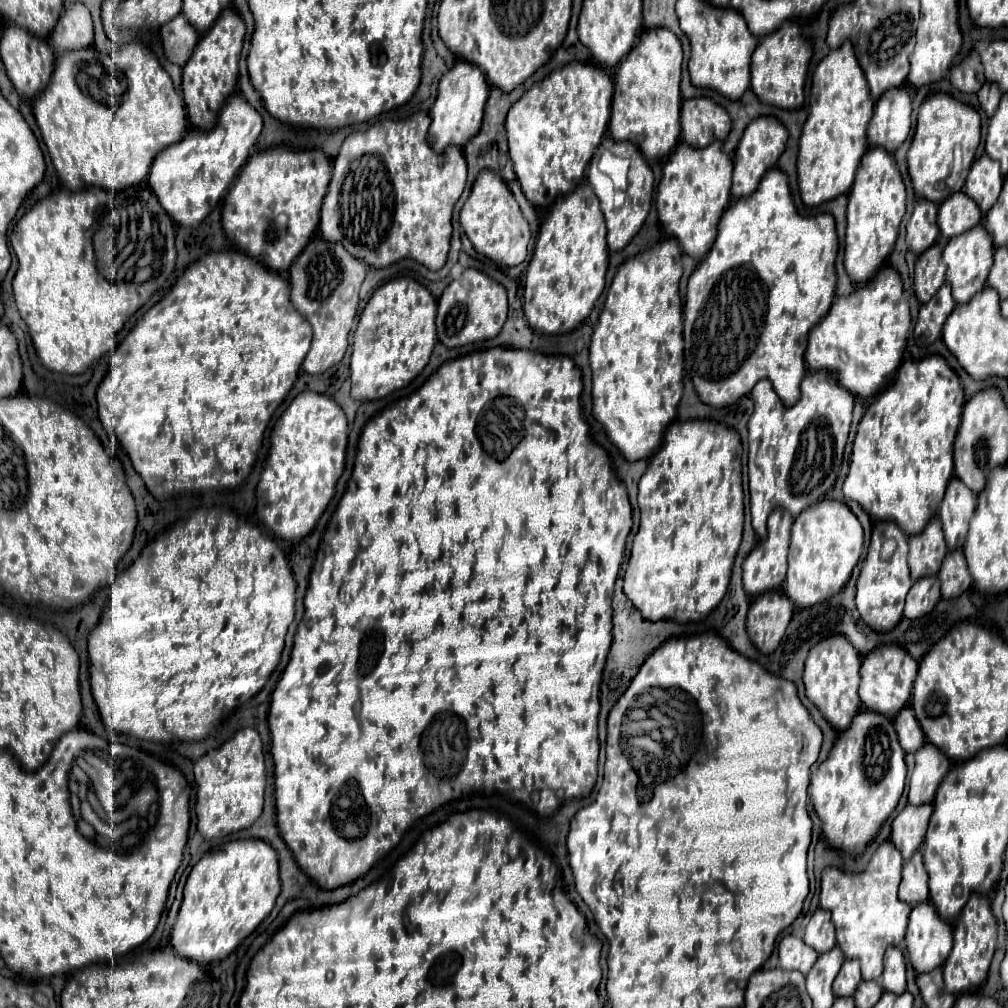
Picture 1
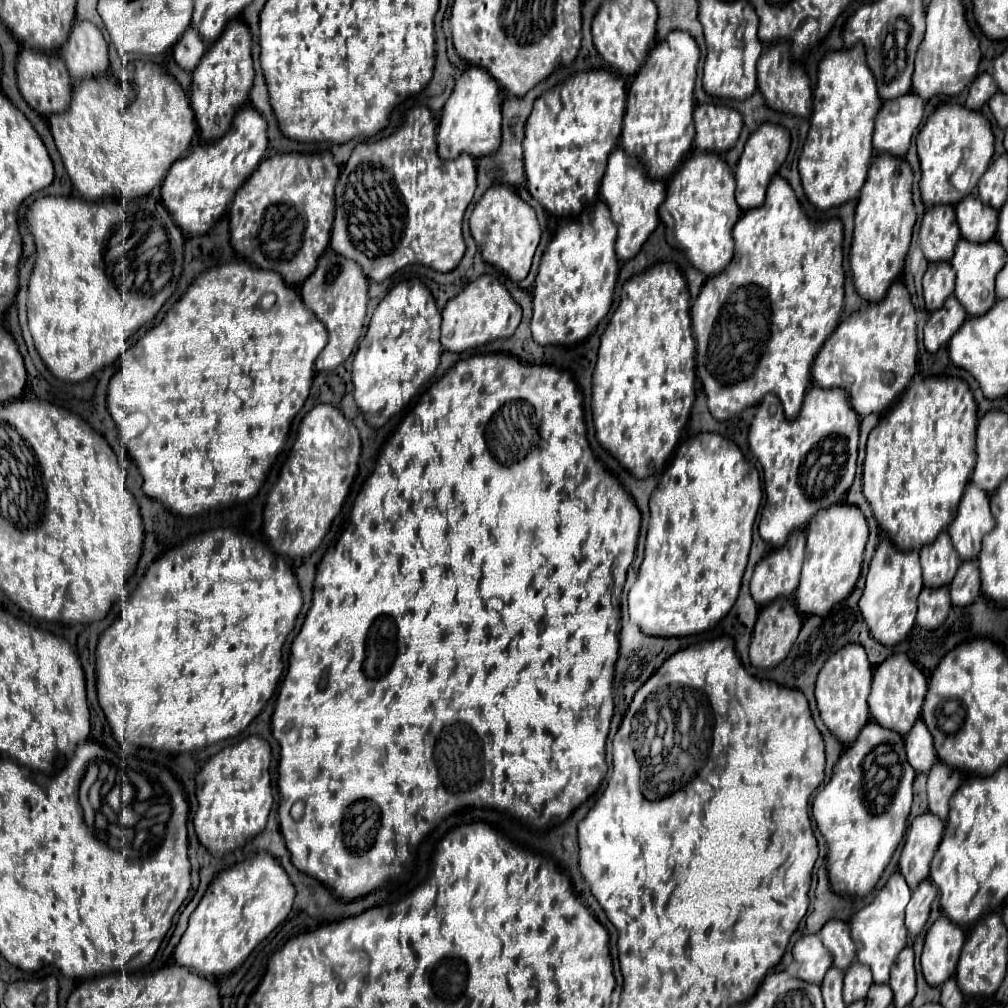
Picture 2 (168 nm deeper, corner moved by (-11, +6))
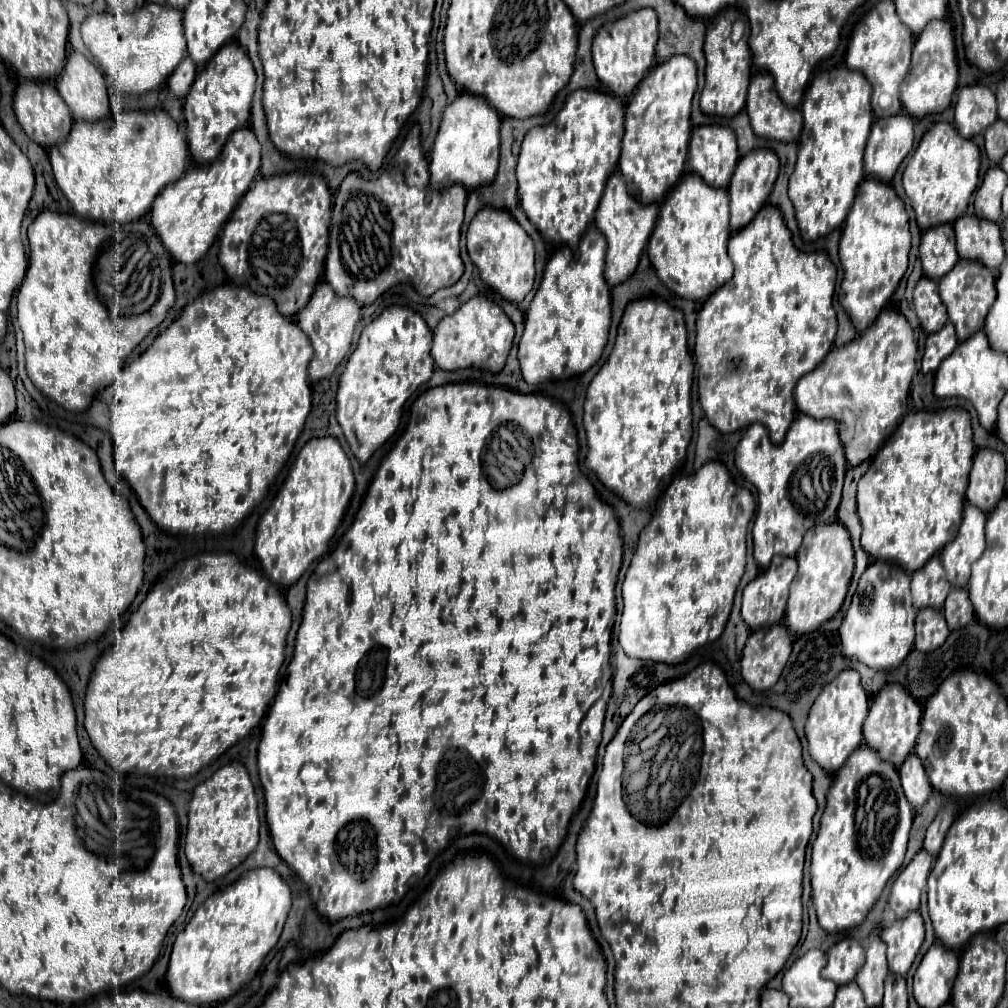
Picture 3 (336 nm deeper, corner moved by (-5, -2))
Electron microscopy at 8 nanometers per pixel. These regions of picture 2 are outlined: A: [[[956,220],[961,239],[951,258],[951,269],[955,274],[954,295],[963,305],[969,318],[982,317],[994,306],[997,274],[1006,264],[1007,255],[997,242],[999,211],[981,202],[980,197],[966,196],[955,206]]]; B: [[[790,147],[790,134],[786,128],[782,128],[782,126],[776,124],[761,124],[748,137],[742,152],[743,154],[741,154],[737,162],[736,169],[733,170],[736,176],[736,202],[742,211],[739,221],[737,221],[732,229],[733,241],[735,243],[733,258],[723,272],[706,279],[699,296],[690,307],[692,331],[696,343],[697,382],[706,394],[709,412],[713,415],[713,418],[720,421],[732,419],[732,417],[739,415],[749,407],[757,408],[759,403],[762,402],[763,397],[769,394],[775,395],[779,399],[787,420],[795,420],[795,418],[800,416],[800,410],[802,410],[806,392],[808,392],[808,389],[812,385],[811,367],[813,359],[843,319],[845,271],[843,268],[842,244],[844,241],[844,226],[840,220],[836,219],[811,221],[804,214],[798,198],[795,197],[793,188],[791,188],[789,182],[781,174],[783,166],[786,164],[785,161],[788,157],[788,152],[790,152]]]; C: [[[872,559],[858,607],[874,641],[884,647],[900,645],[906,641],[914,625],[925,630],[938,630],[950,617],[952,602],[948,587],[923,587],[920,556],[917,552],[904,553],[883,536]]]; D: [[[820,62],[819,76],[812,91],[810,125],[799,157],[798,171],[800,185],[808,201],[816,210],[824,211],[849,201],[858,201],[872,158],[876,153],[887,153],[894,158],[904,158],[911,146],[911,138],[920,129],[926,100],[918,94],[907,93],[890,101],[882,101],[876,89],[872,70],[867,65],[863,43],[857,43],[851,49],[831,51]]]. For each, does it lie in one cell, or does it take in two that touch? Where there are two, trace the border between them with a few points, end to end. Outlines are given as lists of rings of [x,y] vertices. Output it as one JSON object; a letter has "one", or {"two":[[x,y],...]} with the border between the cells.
{"A":{"two":[[961,237],[975,243],[995,239]]},"B":{"two":[[780,173],[778,172],[770,180],[766,188],[764,201],[753,209],[742,211]]},"C":{"two":[[924,587],[917,596],[916,624]]},"D":{"two":[[883,101],[876,113],[871,137],[872,148],[875,153]]}}

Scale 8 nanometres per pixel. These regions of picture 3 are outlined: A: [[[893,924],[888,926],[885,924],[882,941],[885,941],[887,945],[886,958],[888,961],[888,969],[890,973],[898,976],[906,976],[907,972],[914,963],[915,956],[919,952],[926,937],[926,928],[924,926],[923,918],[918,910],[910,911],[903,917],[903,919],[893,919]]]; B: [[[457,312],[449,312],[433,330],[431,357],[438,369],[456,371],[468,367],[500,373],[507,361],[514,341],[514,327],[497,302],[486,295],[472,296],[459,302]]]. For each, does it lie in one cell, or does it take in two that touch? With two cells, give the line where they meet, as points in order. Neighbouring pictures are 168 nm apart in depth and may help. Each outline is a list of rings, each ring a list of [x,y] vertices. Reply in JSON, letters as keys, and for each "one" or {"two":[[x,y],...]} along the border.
{"A":"one","B":"one"}

